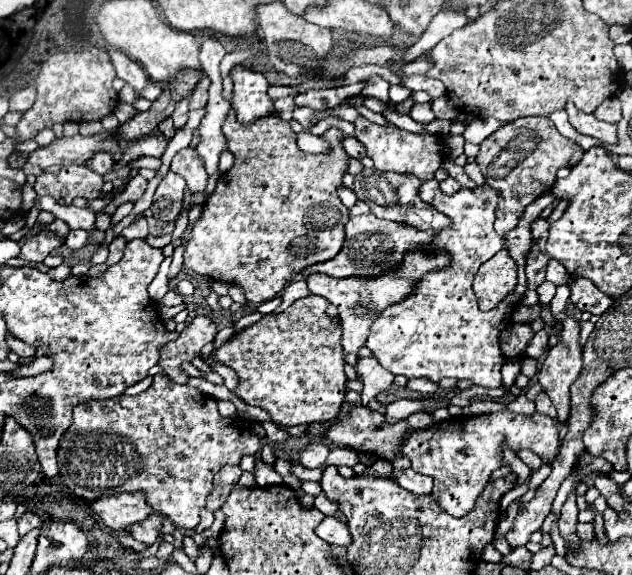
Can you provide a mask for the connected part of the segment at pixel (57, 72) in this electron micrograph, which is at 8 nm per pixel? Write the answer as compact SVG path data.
M91 47L77 51L57 51L49 55L37 75L37 99L17 123L17 139L33 139L39 129L53 127L55 123L101 121L117 107L117 91L111 85L113 79L115 69L105 49Z

